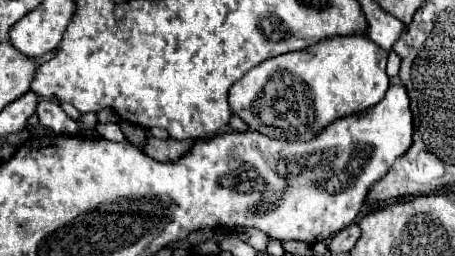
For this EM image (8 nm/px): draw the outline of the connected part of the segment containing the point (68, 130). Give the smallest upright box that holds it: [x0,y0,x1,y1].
[36,100,78,136]

